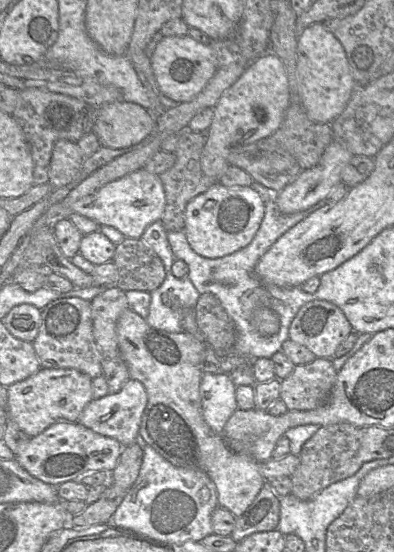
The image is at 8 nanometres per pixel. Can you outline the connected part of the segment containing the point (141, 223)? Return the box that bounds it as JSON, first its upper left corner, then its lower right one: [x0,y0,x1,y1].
[35,168,165,239]

